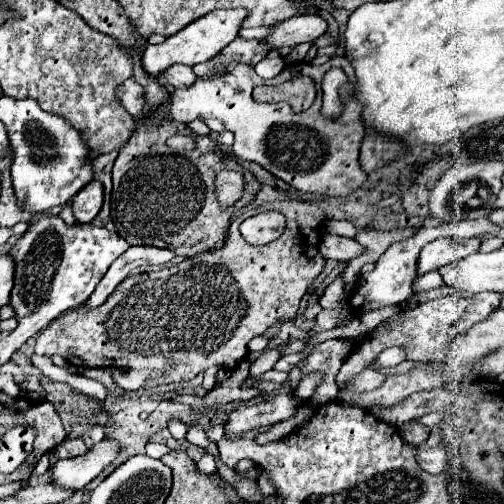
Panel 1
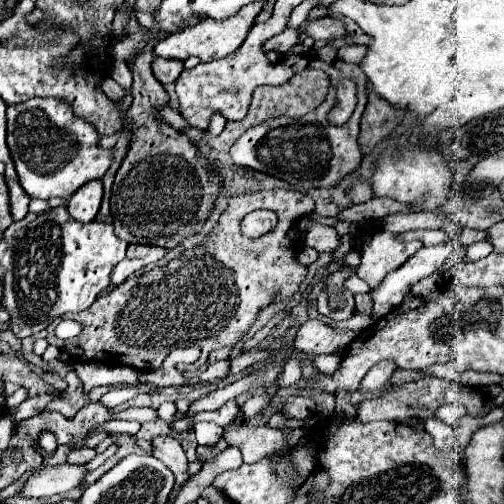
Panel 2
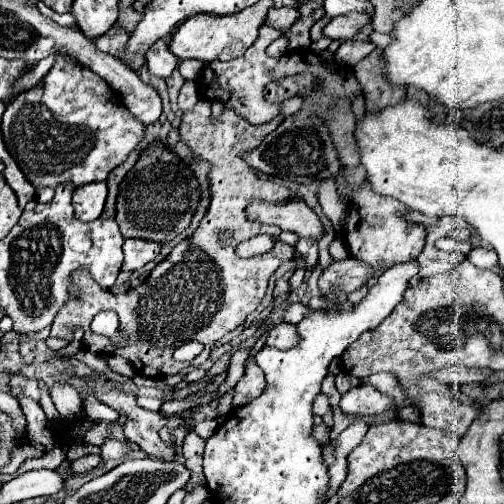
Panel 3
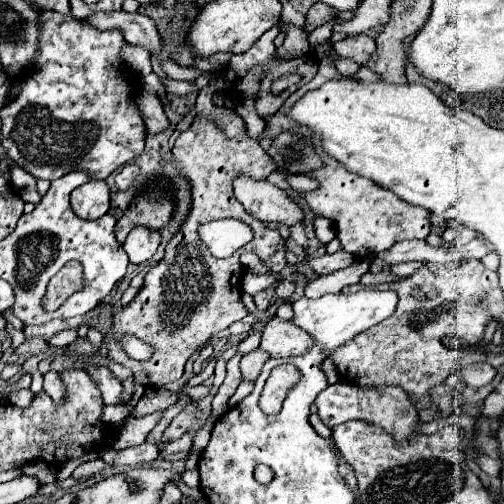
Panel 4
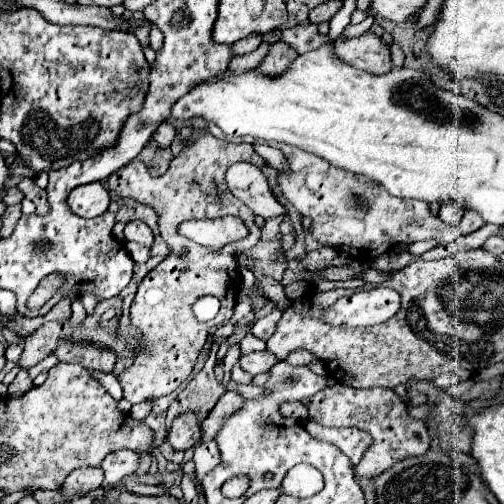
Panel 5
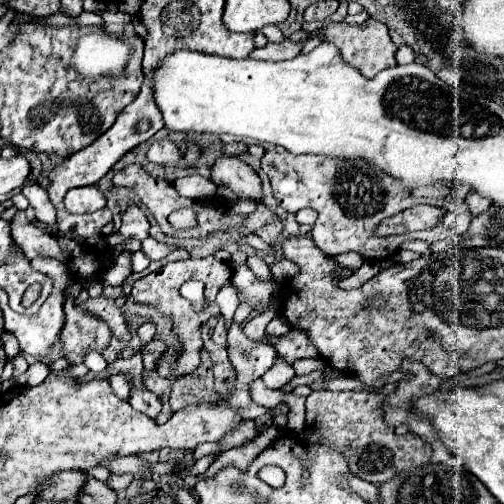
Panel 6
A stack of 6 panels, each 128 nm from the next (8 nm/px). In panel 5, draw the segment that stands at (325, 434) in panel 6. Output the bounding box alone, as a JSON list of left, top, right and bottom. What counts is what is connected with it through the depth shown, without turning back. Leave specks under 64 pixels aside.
[308,384,430,478]

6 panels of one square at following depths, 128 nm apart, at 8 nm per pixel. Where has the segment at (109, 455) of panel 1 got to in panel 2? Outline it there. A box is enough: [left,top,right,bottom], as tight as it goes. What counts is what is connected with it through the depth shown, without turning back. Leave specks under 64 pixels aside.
[18,464,86,498]

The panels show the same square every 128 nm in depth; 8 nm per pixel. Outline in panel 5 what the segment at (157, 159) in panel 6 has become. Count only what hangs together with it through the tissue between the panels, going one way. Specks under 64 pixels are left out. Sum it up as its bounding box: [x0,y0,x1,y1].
[152,122,176,150]

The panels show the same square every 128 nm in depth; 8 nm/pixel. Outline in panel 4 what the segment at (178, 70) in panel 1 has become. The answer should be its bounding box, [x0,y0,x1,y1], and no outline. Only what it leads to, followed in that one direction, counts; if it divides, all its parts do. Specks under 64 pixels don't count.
[86,12,160,52]

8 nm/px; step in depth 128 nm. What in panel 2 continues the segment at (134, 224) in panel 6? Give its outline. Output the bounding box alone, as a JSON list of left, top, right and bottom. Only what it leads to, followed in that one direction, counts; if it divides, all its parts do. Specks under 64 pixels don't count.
[112,244,166,286]

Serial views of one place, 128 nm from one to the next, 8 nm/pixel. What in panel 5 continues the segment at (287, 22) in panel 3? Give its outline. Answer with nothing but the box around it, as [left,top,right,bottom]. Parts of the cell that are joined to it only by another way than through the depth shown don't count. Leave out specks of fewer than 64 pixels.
[256,40,298,76]

